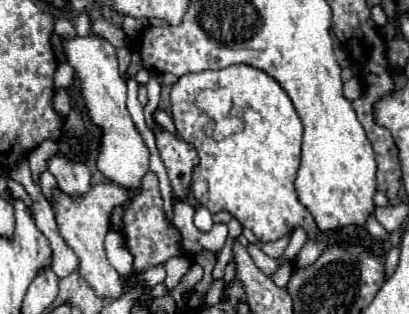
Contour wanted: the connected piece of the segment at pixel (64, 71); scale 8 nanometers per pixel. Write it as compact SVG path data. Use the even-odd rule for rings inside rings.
M67 62L59 64L57 74L55 74L55 86L67 90L67 88L73 84L73 80L75 80L75 72L73 72L73 68L71 68Z

